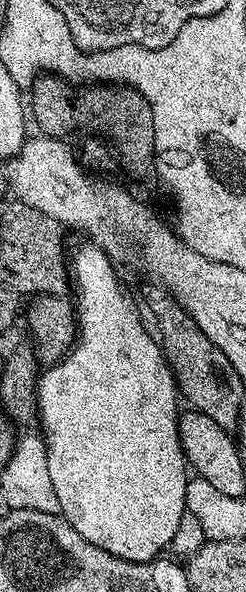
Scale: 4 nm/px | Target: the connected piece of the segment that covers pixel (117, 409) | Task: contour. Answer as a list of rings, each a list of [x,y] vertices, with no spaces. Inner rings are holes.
[[[84,243],[84,248],[74,249],[69,260],[69,272],[73,277],[73,296],[77,301],[77,332],[80,336],[80,344],[71,352],[71,360],[63,364],[63,368],[56,368],[43,380],[45,394],[51,398],[55,412],[50,403],[41,406],[41,419],[48,420],[47,432],[51,432],[51,466],[49,467],[49,482],[53,482],[53,490],[57,490],[59,499],[59,512],[70,522],[81,538],[85,538],[101,550],[105,550],[111,556],[133,562],[145,562],[156,559],[162,548],[170,545],[173,534],[177,534],[177,526],[181,522],[183,513],[187,511],[186,486],[189,481],[189,465],[183,456],[181,438],[179,437],[179,419],[181,415],[181,397],[176,388],[175,376],[169,369],[164,359],[162,347],[157,343],[156,337],[147,333],[145,325],[139,321],[139,316],[134,312],[135,304],[131,301],[129,293],[123,289],[121,281],[115,277],[116,265],[105,253],[94,244]]]

